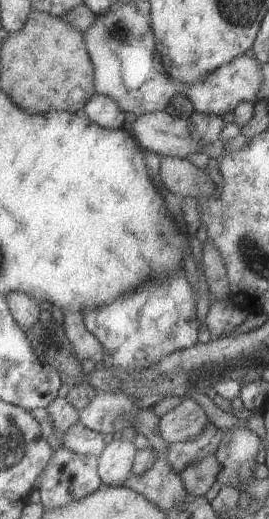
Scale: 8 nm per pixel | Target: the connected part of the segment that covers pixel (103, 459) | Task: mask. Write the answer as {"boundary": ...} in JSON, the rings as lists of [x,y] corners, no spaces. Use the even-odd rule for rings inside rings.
{"boundary":[[[126,439],[112,440],[97,457],[97,473],[102,484],[120,487],[128,479],[136,447]]]}

